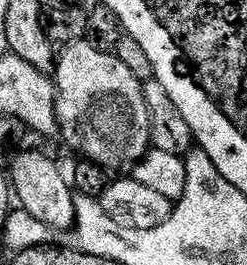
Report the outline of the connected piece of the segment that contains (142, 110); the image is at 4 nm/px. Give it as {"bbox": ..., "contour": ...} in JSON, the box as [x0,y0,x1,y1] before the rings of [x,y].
{"bbox":[52,37,150,169],"contour":[[[83,37],[76,40],[75,43],[65,44],[57,52],[56,62],[52,68],[52,78],[54,81],[55,97],[54,109],[58,114],[58,126],[64,132],[71,131],[74,134],[74,143],[82,150],[81,154],[85,158],[92,160],[94,163],[99,163],[104,168],[113,169],[113,167],[122,167],[125,165],[133,165],[142,158],[146,151],[150,150],[150,111],[149,106],[145,101],[145,93],[143,91],[143,80],[136,77],[136,73],[132,73],[132,69],[128,69],[128,65],[124,65],[124,61],[118,59],[117,54],[113,50],[95,47],[89,39]]]}

